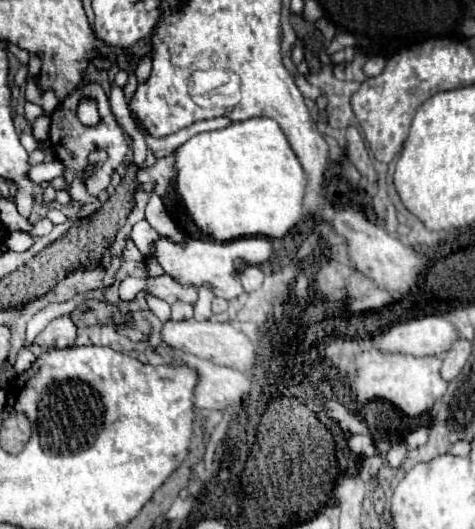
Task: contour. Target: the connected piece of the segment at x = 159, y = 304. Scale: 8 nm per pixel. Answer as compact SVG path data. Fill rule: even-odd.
M146 295L146 303L148 303L148 309L152 313L156 313L156 317L160 321L168 321L170 319L170 309L168 309L168 303L166 301L162 301L162 299L154 297L154 295Z

